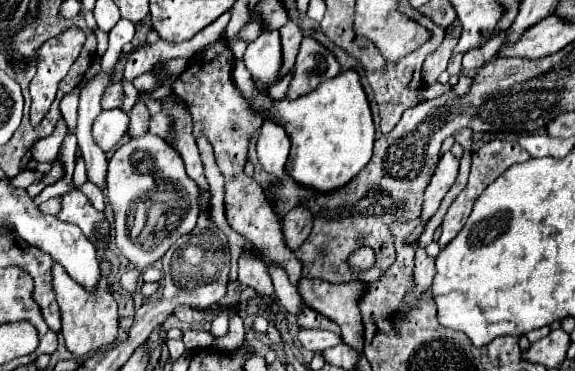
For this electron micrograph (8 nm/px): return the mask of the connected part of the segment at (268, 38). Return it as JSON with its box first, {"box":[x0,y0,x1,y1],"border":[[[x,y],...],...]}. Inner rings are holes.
{"box":[244,32,282,86],"border":[[[262,32],[254,42],[250,42],[244,54],[244,64],[260,86],[272,86],[276,82],[276,72],[282,66],[278,32]]]}

